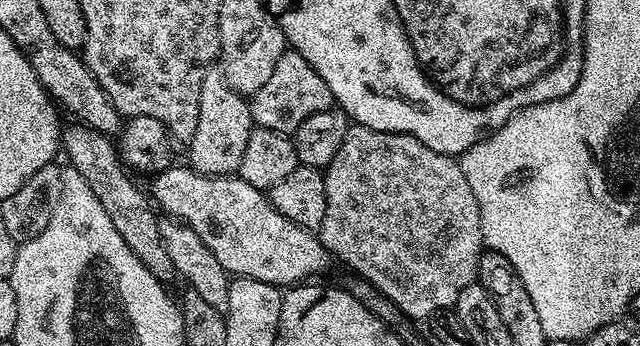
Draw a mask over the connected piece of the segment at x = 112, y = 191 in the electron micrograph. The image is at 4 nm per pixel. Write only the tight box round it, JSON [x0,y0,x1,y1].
[61,121,177,285]

